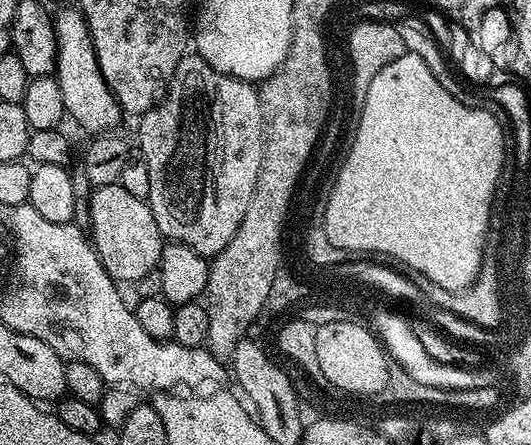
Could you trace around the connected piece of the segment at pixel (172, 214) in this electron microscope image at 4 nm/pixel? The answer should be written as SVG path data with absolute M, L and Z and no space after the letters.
M186 54L161 102L149 112L140 113L138 120L140 155L147 162L147 170L151 170L147 203L151 214L155 214L155 226L159 226L166 241L187 246L206 258L218 256L227 242L235 238L259 178L265 153L265 115L261 113L260 91L248 80L215 70L201 56Z

